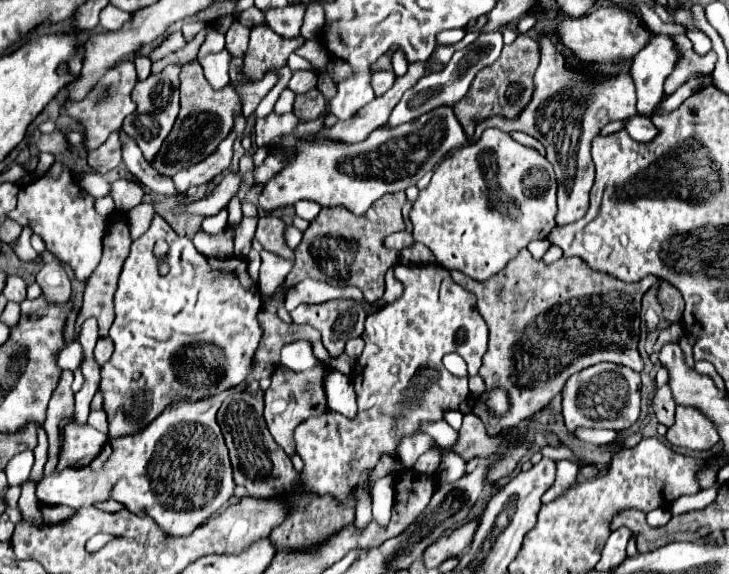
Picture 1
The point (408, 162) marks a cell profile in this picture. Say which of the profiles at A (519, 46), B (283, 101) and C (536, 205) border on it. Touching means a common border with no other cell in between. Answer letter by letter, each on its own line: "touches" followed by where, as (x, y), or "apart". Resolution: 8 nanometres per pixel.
A: touches (460, 123)
B: touches (282, 114)
C: touches (450, 153)

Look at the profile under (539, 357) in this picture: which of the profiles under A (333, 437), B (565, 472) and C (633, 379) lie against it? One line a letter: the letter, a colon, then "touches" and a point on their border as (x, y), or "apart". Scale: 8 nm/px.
A: touches (478, 311)
B: apart
C: touches (596, 364)

